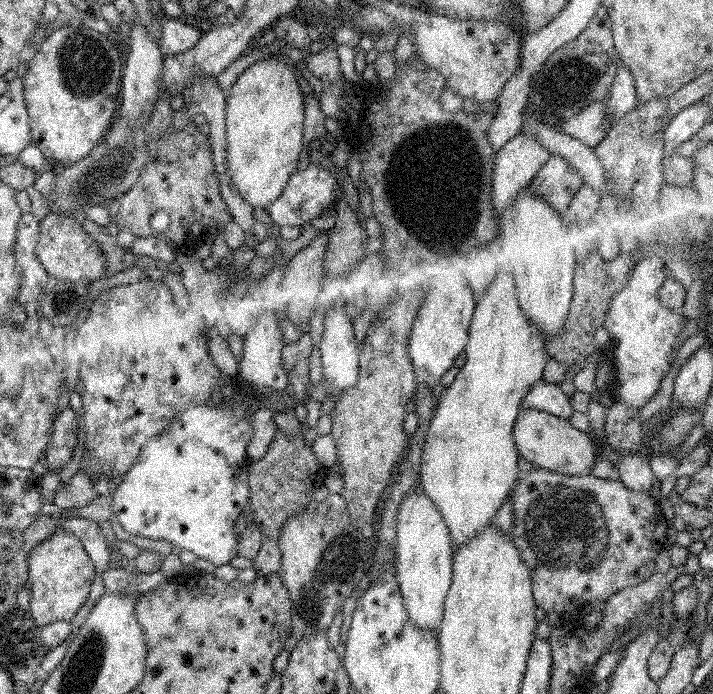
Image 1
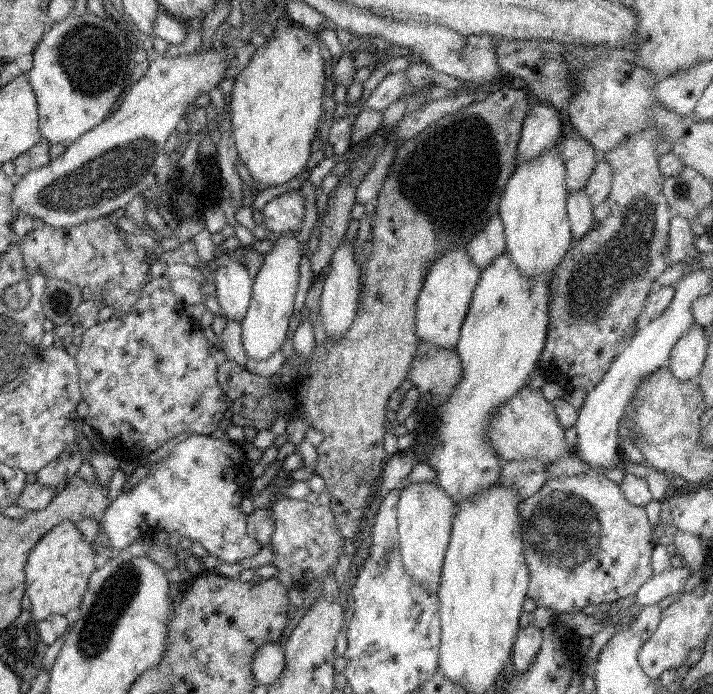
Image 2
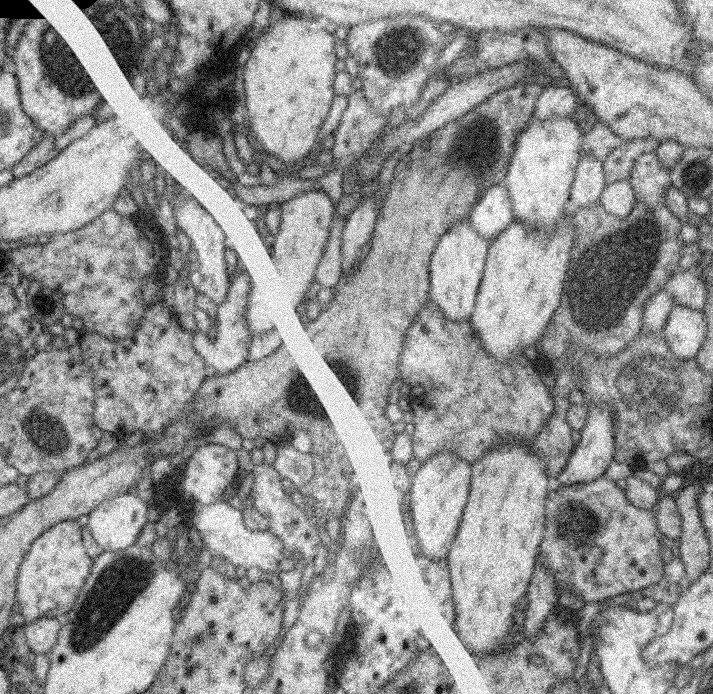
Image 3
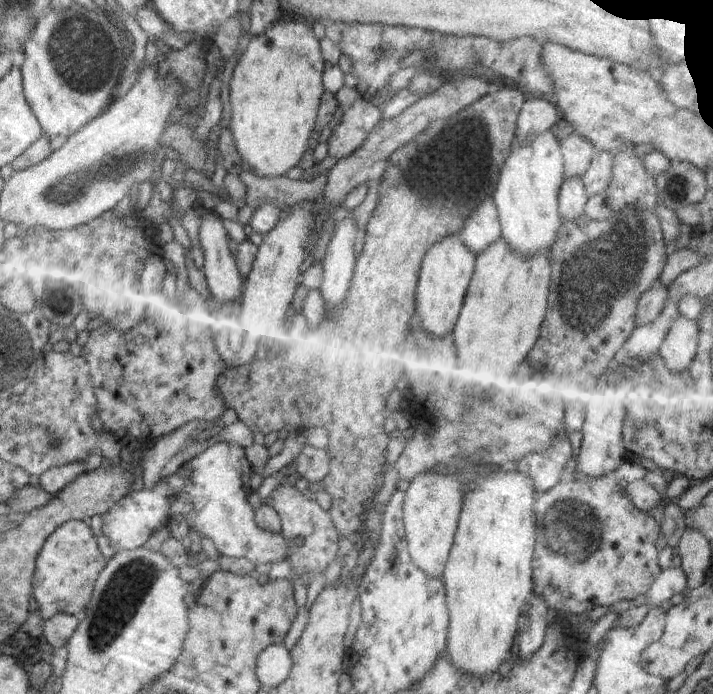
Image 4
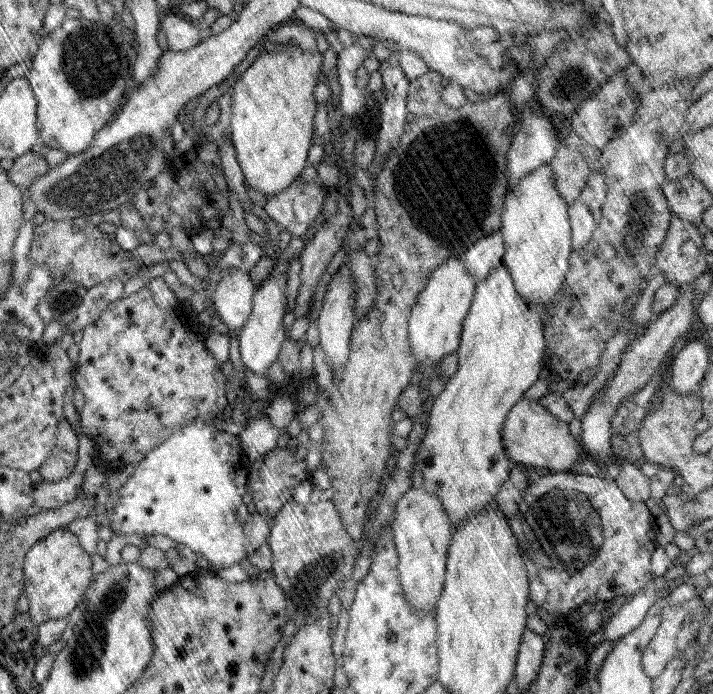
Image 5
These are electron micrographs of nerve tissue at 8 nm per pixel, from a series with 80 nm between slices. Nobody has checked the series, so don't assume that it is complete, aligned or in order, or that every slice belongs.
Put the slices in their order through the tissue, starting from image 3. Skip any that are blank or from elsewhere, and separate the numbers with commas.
3, 4, 2, 5, 1

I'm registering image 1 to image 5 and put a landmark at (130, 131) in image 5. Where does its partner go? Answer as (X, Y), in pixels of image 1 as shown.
(125, 132)

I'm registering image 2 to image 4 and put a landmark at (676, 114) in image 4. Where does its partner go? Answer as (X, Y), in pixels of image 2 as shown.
(682, 115)

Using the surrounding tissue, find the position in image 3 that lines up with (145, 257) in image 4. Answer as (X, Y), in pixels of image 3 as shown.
(143, 263)

